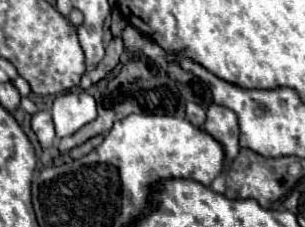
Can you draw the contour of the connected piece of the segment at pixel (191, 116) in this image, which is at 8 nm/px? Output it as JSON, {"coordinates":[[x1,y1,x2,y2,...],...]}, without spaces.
{"coordinates":[[187,103,187,119,189,119,193,125,201,127,203,121,205,121,205,109,199,107,197,103]]}

